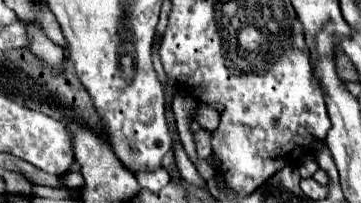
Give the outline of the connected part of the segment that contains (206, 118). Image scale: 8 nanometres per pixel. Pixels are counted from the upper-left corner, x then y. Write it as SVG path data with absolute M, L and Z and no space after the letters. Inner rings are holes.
M200 105L200 111L198 111L198 115L196 115L196 121L200 123L202 129L214 131L214 129L218 127L218 119L220 119L220 113L218 113L218 111L214 111L214 109L208 107L208 105Z

